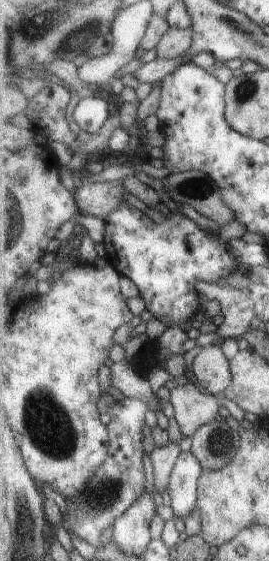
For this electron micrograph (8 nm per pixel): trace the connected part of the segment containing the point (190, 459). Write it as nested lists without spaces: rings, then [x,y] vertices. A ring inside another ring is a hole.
[[[184,451],[171,478],[169,494],[174,512],[185,518],[199,508],[200,486],[206,467],[194,451]]]

